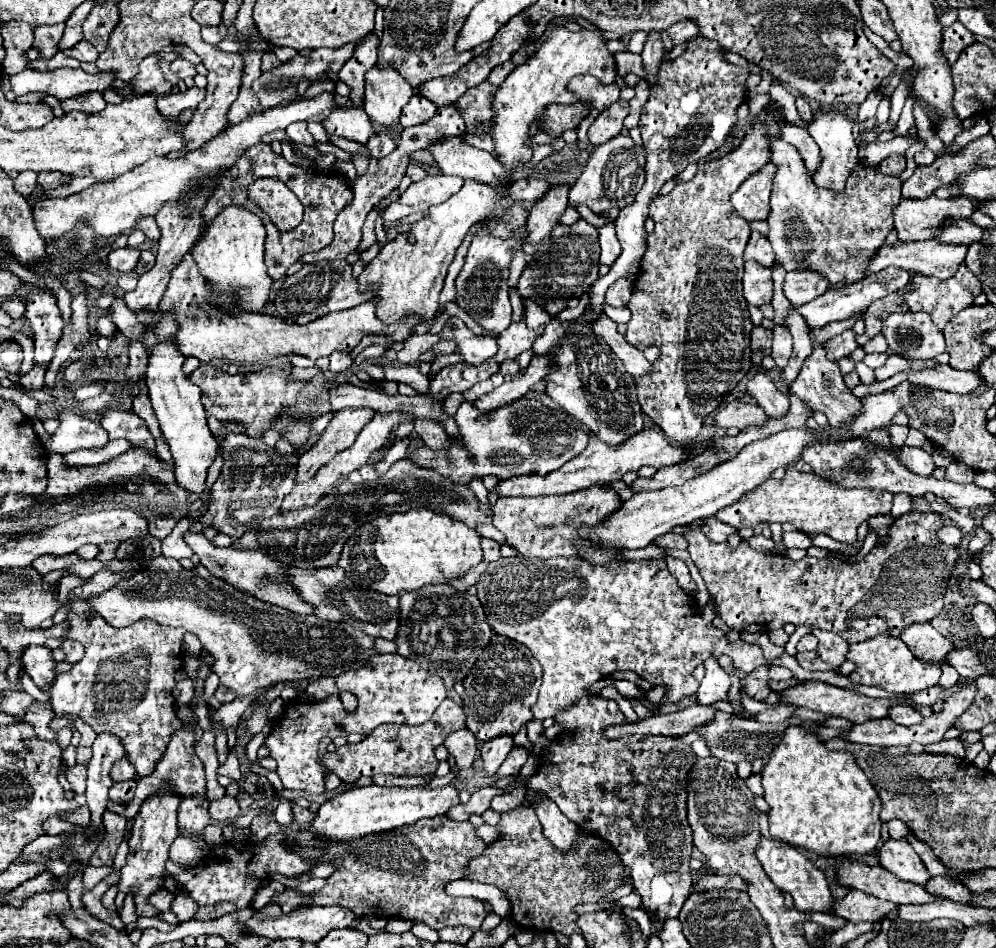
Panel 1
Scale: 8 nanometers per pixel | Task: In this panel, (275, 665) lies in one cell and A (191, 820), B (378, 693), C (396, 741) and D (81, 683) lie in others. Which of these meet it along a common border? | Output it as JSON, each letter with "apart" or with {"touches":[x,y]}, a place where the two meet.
{"A":"apart","B":{"touches":[356,668]},"C":"apart","D":{"touches":[127,625]}}

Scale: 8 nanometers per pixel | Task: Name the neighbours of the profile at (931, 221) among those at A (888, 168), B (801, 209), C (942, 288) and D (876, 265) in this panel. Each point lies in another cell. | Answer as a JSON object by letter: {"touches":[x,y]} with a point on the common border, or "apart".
{"A":"apart","B":{"touches":[892,213]},"C":"apart","D":{"touches":[914,240]}}

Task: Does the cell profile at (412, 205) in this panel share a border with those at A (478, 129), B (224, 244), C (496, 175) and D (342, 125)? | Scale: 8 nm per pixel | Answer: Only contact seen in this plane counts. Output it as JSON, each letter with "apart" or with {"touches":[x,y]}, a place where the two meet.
{"A":"apart","B":"apart","C":{"touches":[453,175]},"D":"apart"}

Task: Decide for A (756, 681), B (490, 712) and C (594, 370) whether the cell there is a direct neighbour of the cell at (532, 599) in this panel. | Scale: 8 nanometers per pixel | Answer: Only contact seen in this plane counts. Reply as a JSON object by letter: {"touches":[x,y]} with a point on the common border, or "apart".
{"A":{"touches":[759,666]},"B":{"touches":[534,658]},"C":"apart"}

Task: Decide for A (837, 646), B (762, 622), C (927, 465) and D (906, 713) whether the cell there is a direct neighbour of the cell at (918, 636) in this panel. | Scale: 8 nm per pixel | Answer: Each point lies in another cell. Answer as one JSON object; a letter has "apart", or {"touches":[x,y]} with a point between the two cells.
{"A":"apart","B":{"touches":[912,623]},"C":"apart","D":"apart"}

